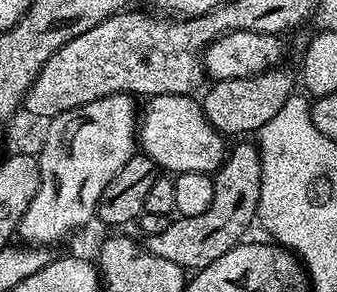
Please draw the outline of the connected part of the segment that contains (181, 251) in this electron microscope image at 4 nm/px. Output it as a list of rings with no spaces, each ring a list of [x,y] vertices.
[[[236,142],[231,145],[225,155],[223,164],[216,169],[212,176],[214,182],[214,202],[210,202],[210,210],[193,216],[180,216],[173,219],[162,230],[162,234],[144,236],[143,247],[150,254],[166,258],[169,262],[177,263],[185,270],[199,270],[210,266],[217,258],[222,258],[226,250],[241,243],[248,232],[248,227],[257,219],[258,194],[262,186],[262,162],[260,149],[255,143]]]

